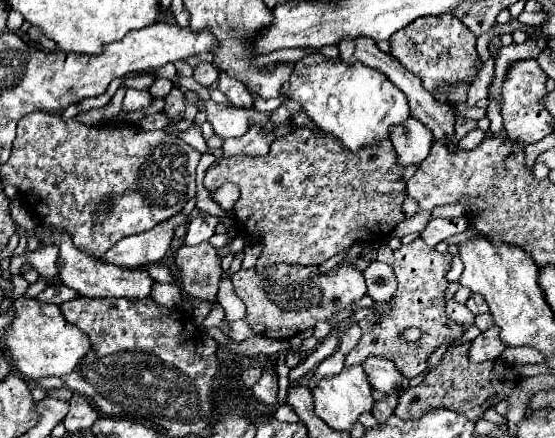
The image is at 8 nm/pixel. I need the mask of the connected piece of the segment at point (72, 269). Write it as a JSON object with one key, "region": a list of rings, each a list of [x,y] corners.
{"region":[[[45,226],[37,228],[39,240],[41,244],[57,244],[59,246],[59,272],[61,272],[61,280],[65,286],[77,290],[81,296],[113,296],[113,298],[129,298],[129,300],[145,300],[151,296],[151,288],[155,284],[155,280],[149,276],[147,270],[125,270],[113,264],[103,264],[99,258],[91,258],[89,254],[83,254],[81,250],[77,250],[69,238],[69,234],[63,232],[53,232]]]}

